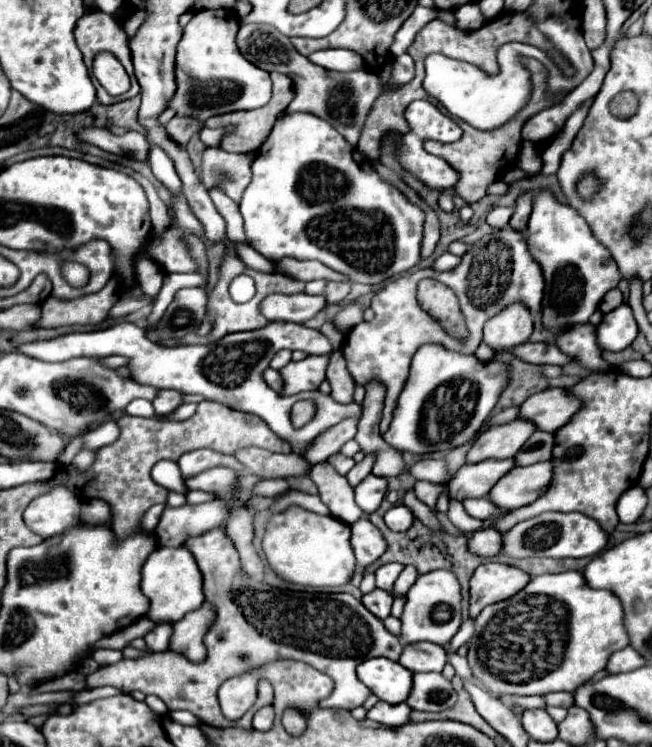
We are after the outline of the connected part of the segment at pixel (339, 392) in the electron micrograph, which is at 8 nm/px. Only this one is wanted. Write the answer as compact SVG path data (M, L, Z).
M336 350L330 354L330 364L326 378L332 386L332 398L334 400L344 400L346 404L354 402L354 380L350 378L350 372L346 370L346 360L342 358L342 352Z

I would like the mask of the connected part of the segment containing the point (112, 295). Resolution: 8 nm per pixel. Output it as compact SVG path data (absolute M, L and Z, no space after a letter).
M118 278L112 280L94 294L80 296L74 300L60 300L48 296L42 302L42 316L38 320L38 328L56 328L64 324L98 324L106 320L110 308L120 300L118 294Z

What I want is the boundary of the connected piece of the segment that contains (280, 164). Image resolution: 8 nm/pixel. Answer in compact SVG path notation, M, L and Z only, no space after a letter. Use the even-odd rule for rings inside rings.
M306 112L278 118L270 136L260 146L252 170L254 176L242 196L240 212L244 216L250 246L268 260L318 260L360 284L380 284L420 262L424 210L410 202L396 186L382 180L370 160L360 154L358 148L348 144L326 120Z

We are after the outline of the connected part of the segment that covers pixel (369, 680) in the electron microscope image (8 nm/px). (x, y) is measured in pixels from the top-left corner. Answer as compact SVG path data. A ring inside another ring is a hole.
M388 658L366 660L358 666L358 678L376 694L380 700L390 704L406 702L412 690L412 676L408 668Z

